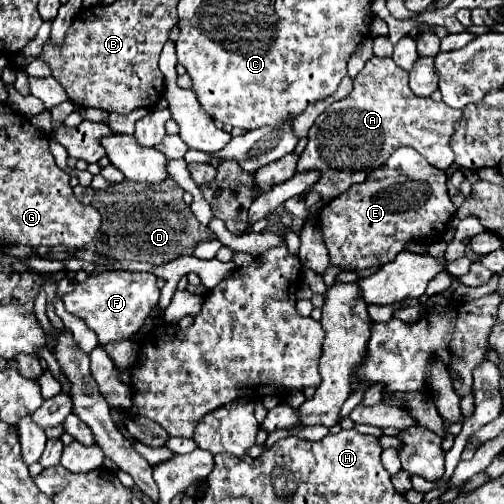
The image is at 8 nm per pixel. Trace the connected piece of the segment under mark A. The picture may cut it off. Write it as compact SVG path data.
M374 56L354 78L354 90L344 100L330 104L316 118L308 134L308 144L298 158L296 172L318 170L320 180L312 186L312 192L318 192L320 202L328 204L352 184L364 182L370 170L384 164L384 160L402 146L414 148L432 166L446 170L454 164L450 136L460 116L462 110L416 96L408 86L408 72L396 68L392 58Z

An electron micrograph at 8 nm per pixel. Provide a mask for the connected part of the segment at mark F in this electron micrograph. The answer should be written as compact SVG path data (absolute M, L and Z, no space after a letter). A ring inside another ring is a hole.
M98 254L102 262L94 262L100 266L106 266L108 270L90 274L86 282L78 282L76 288L68 294L64 294L64 306L70 314L82 318L88 328L92 328L100 340L100 344L108 344L112 340L130 338L136 334L144 322L150 318L154 306L158 304L160 290L156 286L156 276L150 272L128 272L128 270L110 270L112 256Z

